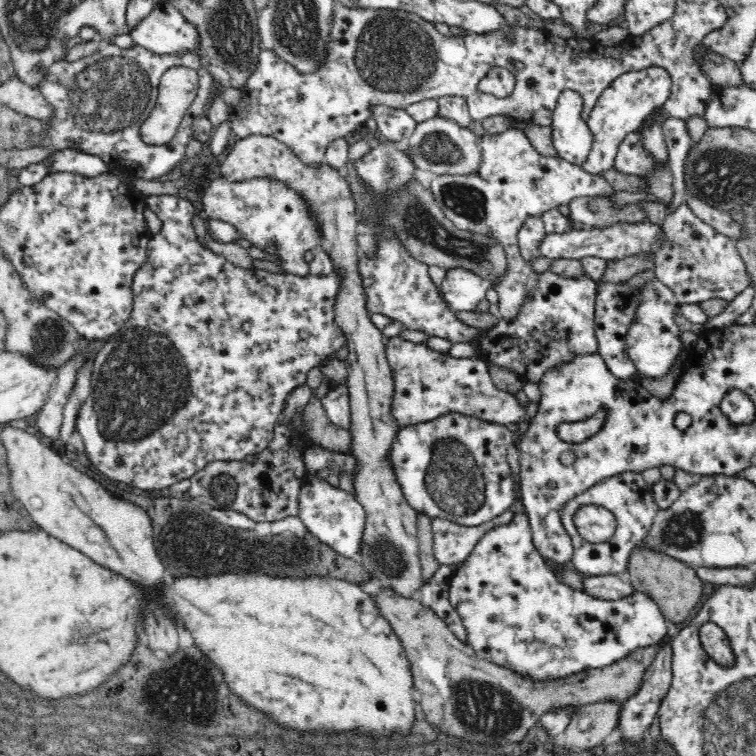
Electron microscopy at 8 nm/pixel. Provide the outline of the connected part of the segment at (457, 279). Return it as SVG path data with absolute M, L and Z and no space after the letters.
M450 268L444 282L440 284L440 292L444 296L444 300L448 302L448 306L454 310L454 312L476 312L476 306L486 298L486 292L492 288L494 284L484 280L482 276L474 274L472 270L466 270L466 268Z

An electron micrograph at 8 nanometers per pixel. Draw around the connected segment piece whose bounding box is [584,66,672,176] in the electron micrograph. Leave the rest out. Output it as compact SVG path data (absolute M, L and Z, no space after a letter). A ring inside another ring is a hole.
M644 68L640 72L626 72L622 76L618 76L610 88L604 90L602 98L598 100L598 104L594 106L590 120L588 120L588 128L594 136L594 144L592 144L592 152L588 156L588 160L584 162L584 170L590 174L598 174L602 176L602 172L612 170L614 168L614 158L616 152L622 144L622 140L626 136L630 136L630 132L638 132L644 124L644 120L658 112L662 108L662 104L668 102L672 94L672 78L666 72L666 68Z

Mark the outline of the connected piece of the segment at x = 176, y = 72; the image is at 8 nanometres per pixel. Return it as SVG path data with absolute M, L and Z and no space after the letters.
M174 66L170 70L164 72L164 76L160 78L160 92L158 92L158 104L154 108L154 112L150 114L150 118L144 122L142 130L142 140L144 144L152 144L152 146L166 146L174 140L176 132L184 126L186 114L190 110L190 106L194 104L194 100L198 98L200 92L200 80L198 80L198 72L186 66Z

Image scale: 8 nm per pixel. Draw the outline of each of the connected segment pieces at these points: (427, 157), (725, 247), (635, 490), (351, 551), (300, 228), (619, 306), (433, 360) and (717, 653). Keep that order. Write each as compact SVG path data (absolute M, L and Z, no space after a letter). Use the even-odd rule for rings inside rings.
M436 116L436 118L428 120L426 124L420 124L414 130L412 138L400 146L400 150L404 150L410 156L416 170L430 172L436 176L474 174L474 172L478 172L480 162L482 162L482 152L480 152L478 138L476 138L474 130L464 128L464 126L456 124L454 120L444 118L444 116Z
M684 202L684 206L678 208L674 216L666 216L666 222L662 226L664 232L664 244L654 254L656 258L656 280L660 280L664 286L668 286L680 306L684 304L700 304L710 298L722 298L732 302L736 294L744 292L748 286L752 286L752 280L748 276L746 264L736 248L734 238L728 238L724 234L718 234L712 226L708 226L702 218L694 214L694 210Z
M622 472L618 476L610 476L606 480L600 480L590 490L586 490L586 492L566 500L566 504L562 504L560 518L562 518L562 524L564 524L566 532L572 538L572 544L574 544L572 564L574 564L574 568L578 572L582 572L584 576L608 576L608 574L626 576L628 564L630 564L630 554L644 540L644 536L650 532L650 528L654 524L654 516L660 510L656 500L654 500L654 492L652 490L654 488L644 482L640 472ZM588 504L604 506L616 516L616 532L614 532L610 542L590 544L578 534L578 530L576 530L576 526L572 522L572 516L576 514L576 510L580 506L588 506Z
M306 472L300 488L300 520L306 524L312 536L328 544L334 552L352 560L360 558L364 530L366 530L364 506L356 498L348 496L344 490L334 490L326 482L320 482L316 474L310 474L310 472Z
M222 178L212 182L204 196L204 216L210 220L222 220L234 226L240 244L256 246L258 250L278 256L278 268L290 276L310 276L304 266L304 254L318 250L320 234L318 224L308 212L304 200L290 188L268 180L250 180L242 184L230 184Z
M604 282L598 286L598 298L596 298L596 338L598 338L598 354L606 360L608 370L622 378L634 378L636 364L630 360L628 352L626 352L626 334L630 330L630 326L636 322L638 318L638 306L642 304L642 296L640 296L640 288L636 288L634 284L628 282L620 282L620 284L610 284Z
M400 336L386 340L386 356L394 374L392 416L400 428L426 424L450 412L474 416L478 420L504 424L510 428L516 428L526 416L526 410L518 406L516 396L494 386L490 368L482 360L452 358L448 354L434 352L424 344L406 342Z
M704 624L704 628L700 630L700 640L704 646L704 652L718 664L724 668L732 668L734 666L734 650L728 642L728 636L724 634L724 630L716 624Z

